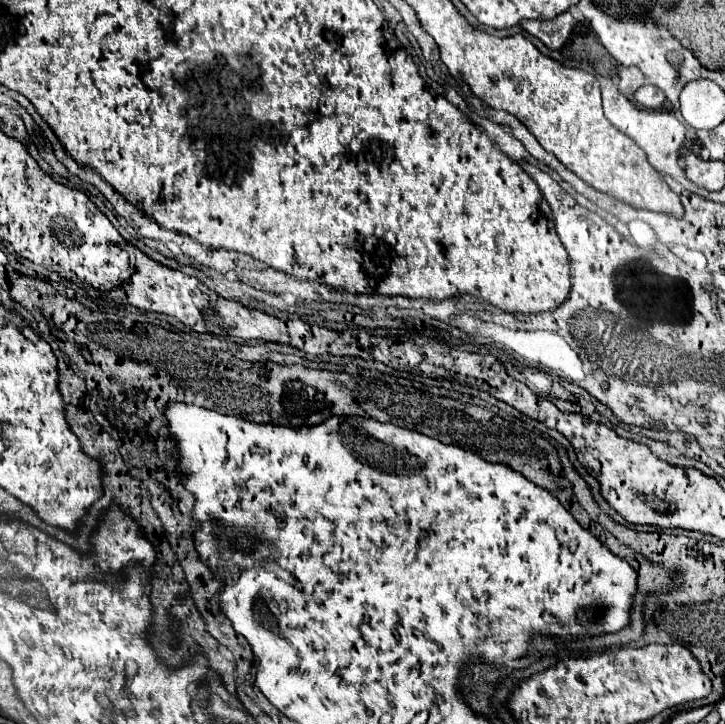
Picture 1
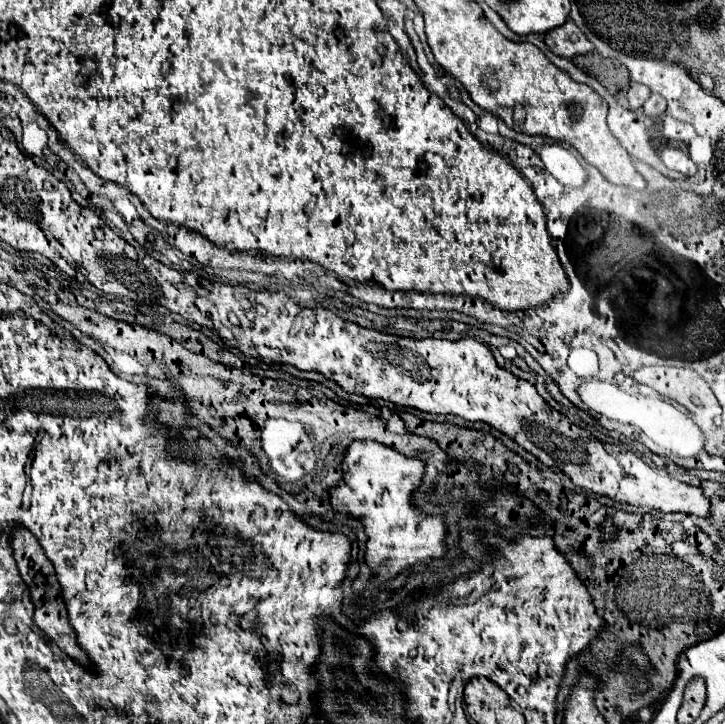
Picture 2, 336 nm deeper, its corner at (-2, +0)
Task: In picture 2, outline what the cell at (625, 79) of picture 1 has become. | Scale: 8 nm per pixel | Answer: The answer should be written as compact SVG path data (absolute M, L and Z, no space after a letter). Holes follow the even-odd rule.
M631 82L631 88L627 92L627 100L629 100L629 108L631 110L639 110L643 106L643 102L647 100L647 96L651 94L651 90L645 84L639 82Z

